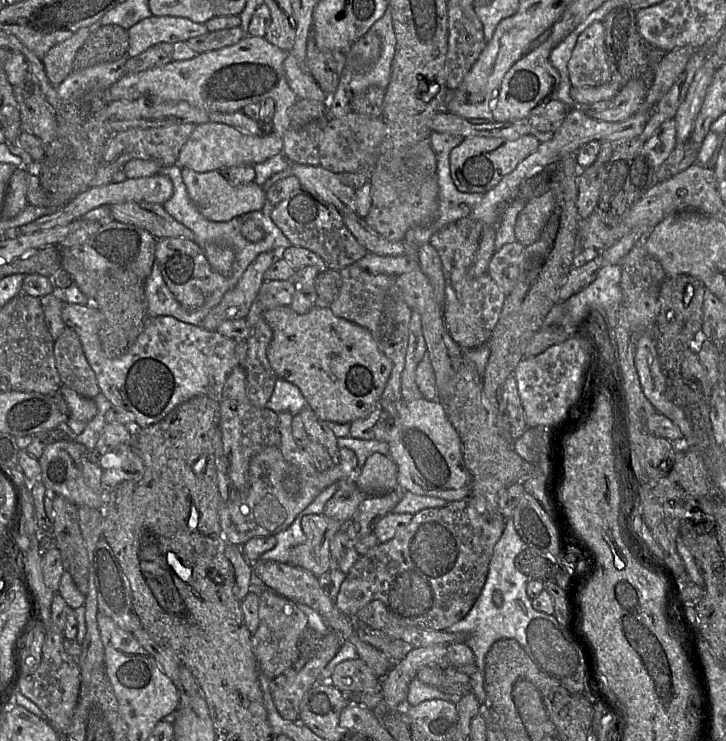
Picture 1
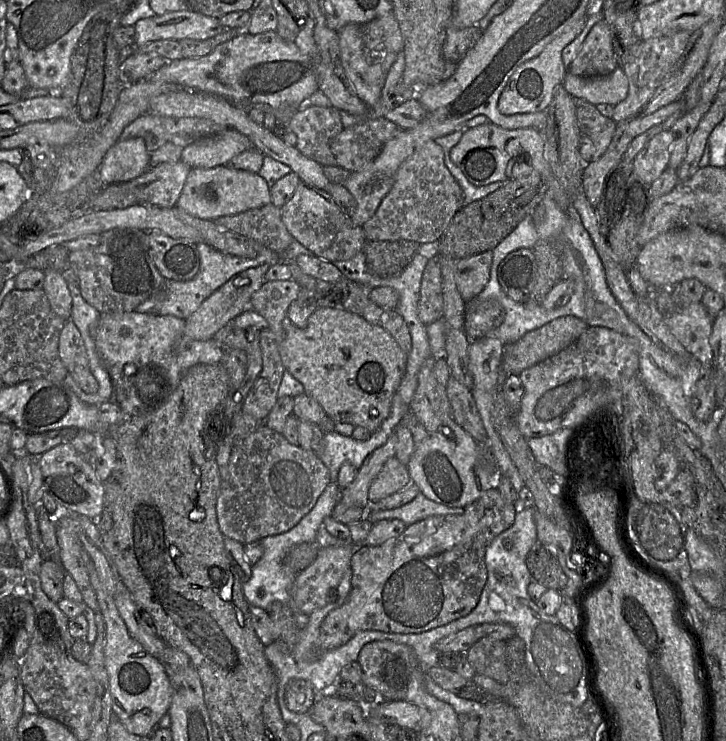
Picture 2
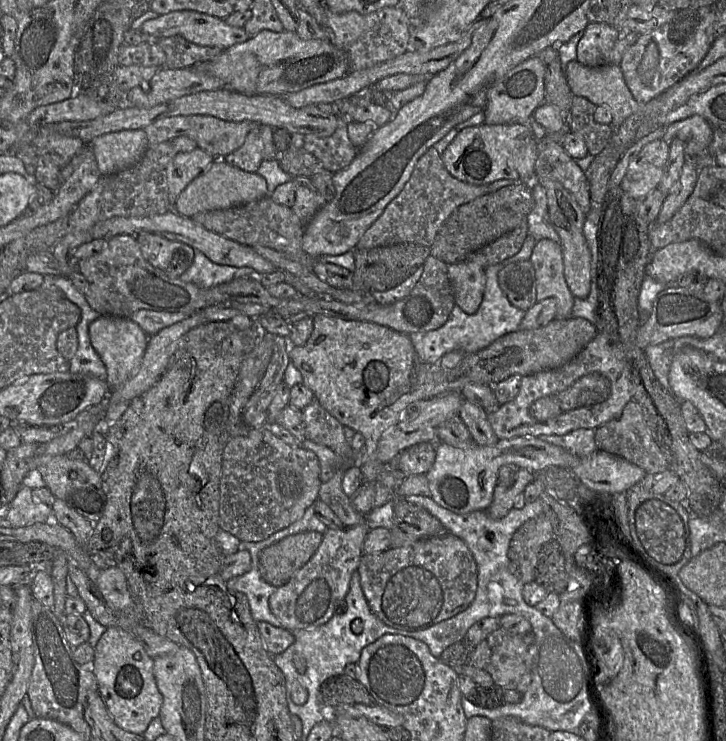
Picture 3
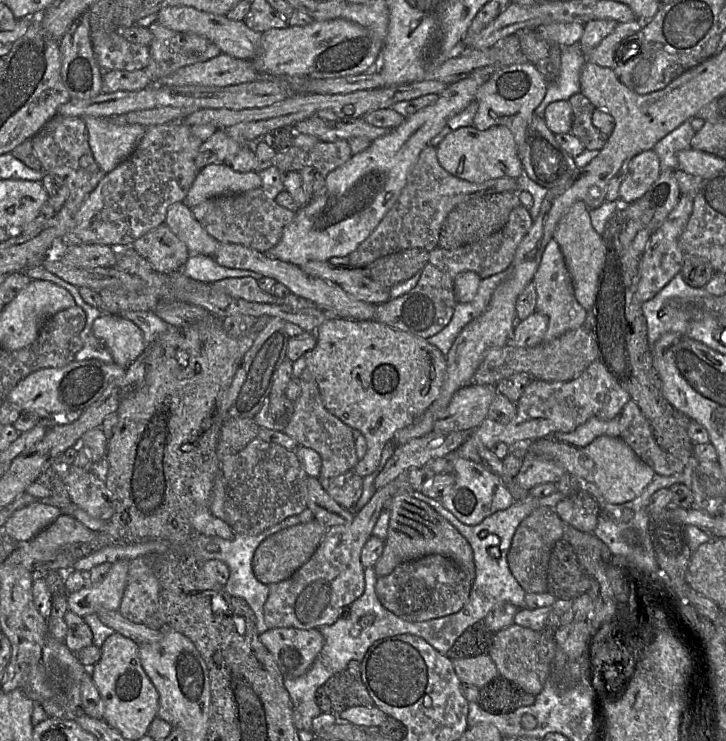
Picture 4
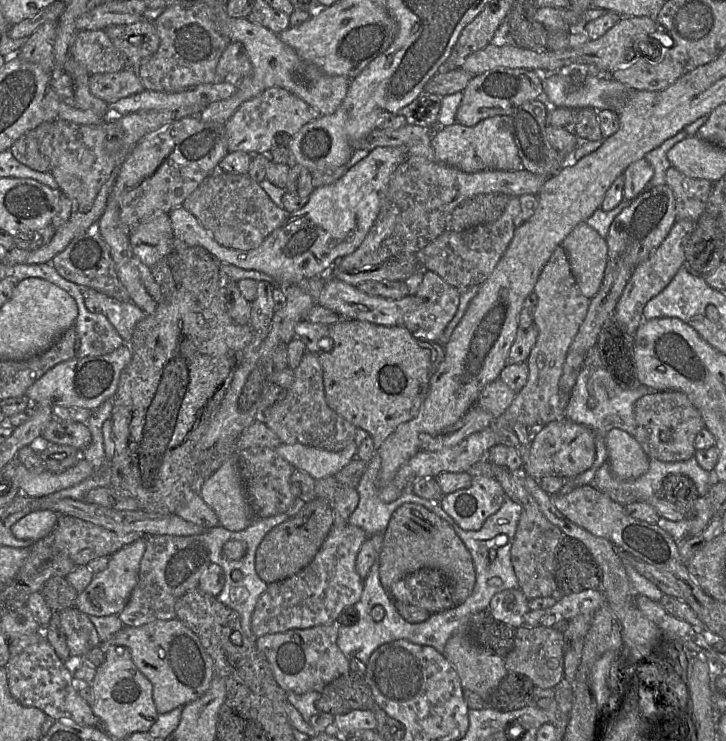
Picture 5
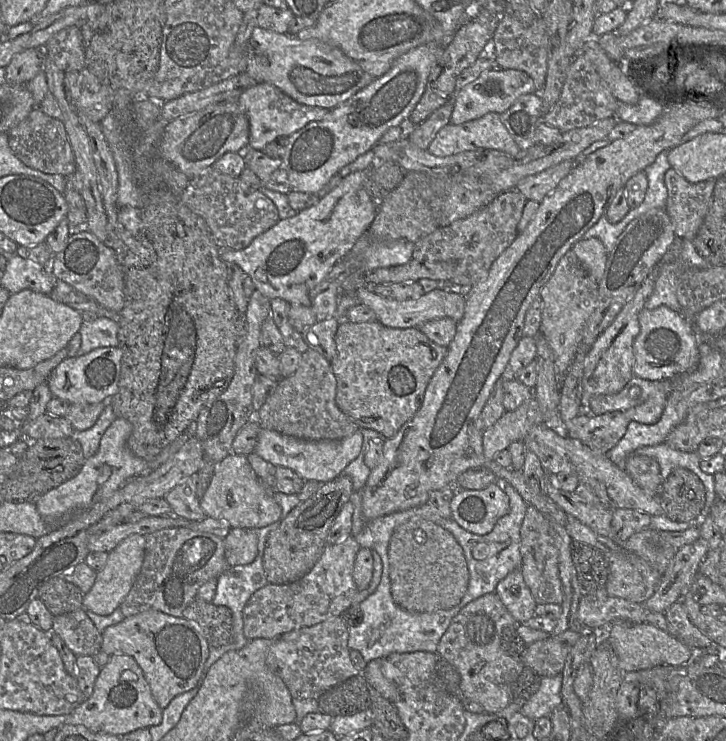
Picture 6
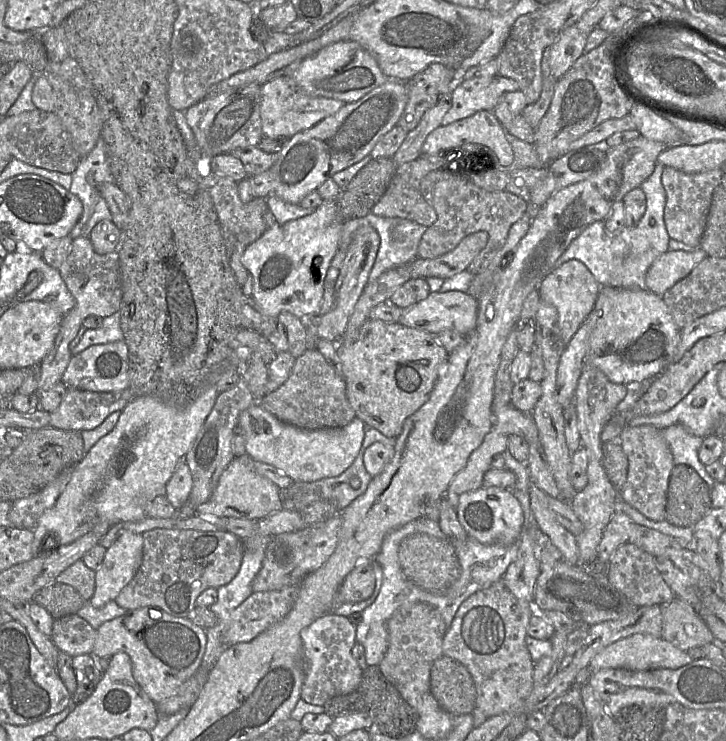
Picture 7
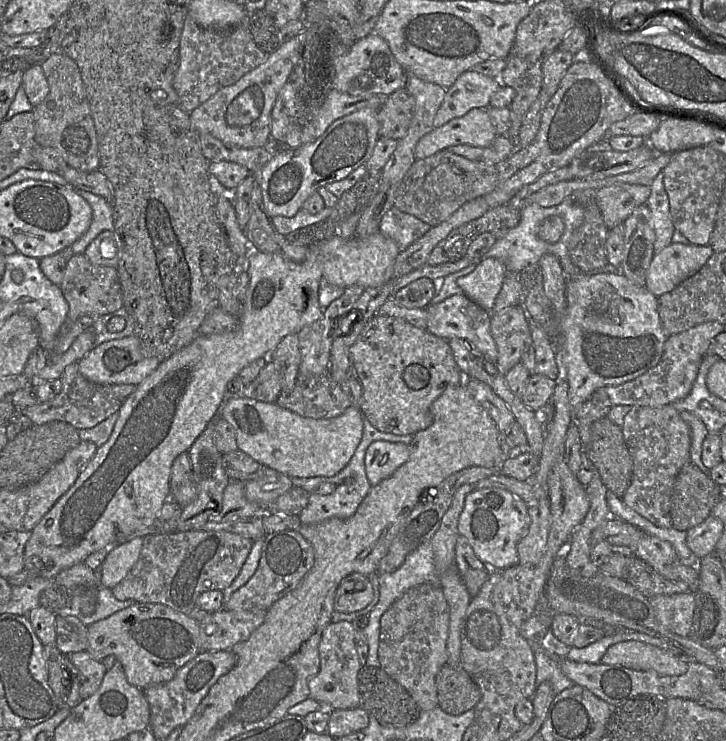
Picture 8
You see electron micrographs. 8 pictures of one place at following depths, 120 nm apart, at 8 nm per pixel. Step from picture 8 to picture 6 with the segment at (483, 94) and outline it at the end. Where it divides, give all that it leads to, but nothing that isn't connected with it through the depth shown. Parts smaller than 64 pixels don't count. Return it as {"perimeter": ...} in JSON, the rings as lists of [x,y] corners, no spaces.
{"perimeter":[[[494,67],[483,72],[475,81],[455,91],[450,123],[454,125],[478,119],[488,113],[502,114],[525,94],[536,93],[533,79],[523,71]]]}

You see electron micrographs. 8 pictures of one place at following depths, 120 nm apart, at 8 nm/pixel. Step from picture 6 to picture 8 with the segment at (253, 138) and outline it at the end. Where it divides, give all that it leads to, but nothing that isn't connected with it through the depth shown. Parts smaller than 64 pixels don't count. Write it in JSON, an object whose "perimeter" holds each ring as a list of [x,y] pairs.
{"perimeter":[[[287,81],[278,92],[271,112],[270,135],[276,141],[285,144],[290,150],[295,149],[314,142],[335,120],[341,117],[366,107],[379,109],[385,97],[387,96],[352,96],[336,89],[331,89],[320,106],[310,106],[303,100],[295,86],[290,81]]]}

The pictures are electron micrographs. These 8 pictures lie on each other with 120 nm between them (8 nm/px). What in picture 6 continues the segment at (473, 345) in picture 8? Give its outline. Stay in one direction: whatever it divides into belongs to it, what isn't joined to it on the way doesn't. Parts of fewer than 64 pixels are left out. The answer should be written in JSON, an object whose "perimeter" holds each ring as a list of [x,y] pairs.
{"perimeter":[[[361,286],[354,292],[357,302],[369,307],[376,315],[375,320],[390,328],[418,328],[423,323],[441,318],[451,318],[458,323],[465,309],[465,295],[435,288],[418,298],[398,301],[382,297],[371,290],[371,286]]]}

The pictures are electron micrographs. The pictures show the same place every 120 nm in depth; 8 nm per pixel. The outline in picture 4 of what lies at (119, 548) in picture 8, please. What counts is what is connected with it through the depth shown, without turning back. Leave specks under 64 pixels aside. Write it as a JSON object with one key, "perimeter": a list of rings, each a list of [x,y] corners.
{"perimeter":[[[129,560],[113,563],[105,578],[96,584],[87,584],[77,592],[68,593],[68,608],[84,617],[100,609],[119,610],[127,585]]]}

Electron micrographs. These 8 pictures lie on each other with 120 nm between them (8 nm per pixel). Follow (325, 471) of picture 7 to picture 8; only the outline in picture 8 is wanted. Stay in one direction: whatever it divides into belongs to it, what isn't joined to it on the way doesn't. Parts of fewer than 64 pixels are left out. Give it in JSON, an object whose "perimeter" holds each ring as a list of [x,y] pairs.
{"perimeter":[[[244,396],[227,397],[219,415],[235,430],[239,450],[290,478],[332,477],[351,460],[363,434],[364,417],[355,406],[329,419],[302,417],[274,403]]]}

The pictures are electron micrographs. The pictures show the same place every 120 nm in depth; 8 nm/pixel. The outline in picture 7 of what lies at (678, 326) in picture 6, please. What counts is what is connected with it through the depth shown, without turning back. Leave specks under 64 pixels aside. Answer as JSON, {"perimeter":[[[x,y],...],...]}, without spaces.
{"perimeter":[[[600,288],[594,304],[601,310],[590,335],[584,365],[591,365],[613,383],[647,383],[672,363],[681,329],[676,325],[662,296],[648,289]]]}

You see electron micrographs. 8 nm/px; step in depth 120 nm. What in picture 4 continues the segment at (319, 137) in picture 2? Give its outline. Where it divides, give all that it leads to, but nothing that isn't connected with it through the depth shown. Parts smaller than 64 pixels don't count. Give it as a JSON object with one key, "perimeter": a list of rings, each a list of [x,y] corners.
{"perimeter":[[[319,140],[308,152],[310,164],[325,177],[329,172],[342,166],[352,156],[346,140],[325,142]]]}

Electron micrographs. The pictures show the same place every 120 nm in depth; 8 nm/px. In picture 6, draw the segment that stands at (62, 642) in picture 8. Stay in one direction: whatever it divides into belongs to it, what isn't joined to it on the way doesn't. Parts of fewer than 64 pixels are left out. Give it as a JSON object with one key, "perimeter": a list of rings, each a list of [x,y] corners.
{"perimeter":[[[84,608],[54,616],[52,632],[59,635],[76,656],[94,656],[101,650],[102,635]]]}

